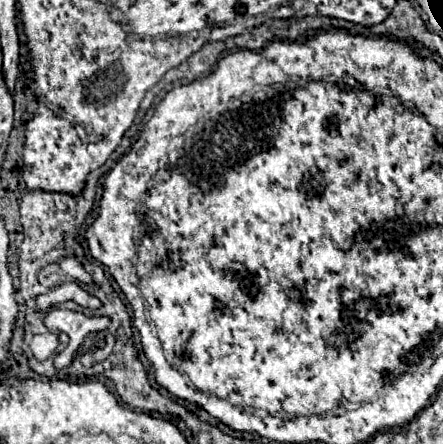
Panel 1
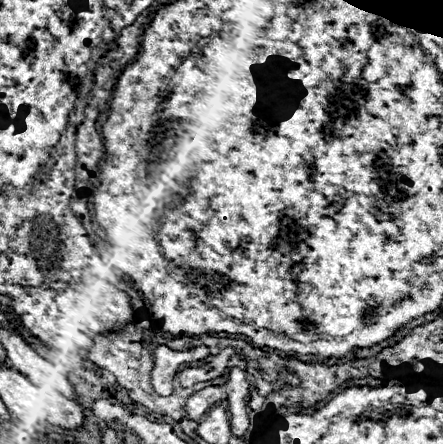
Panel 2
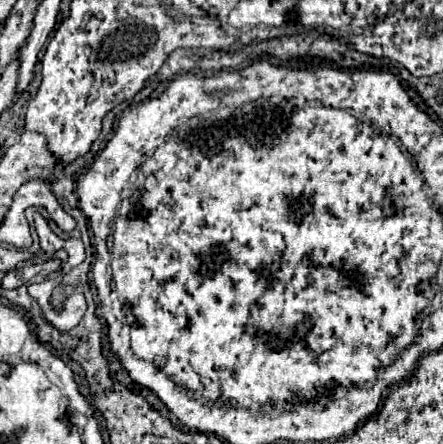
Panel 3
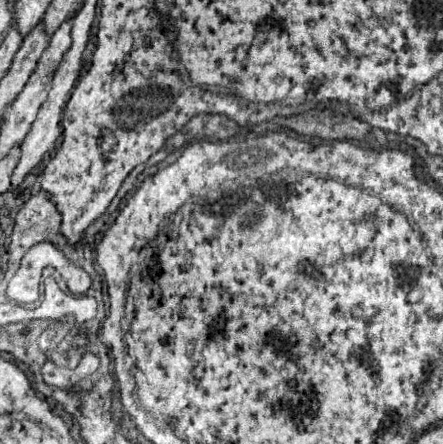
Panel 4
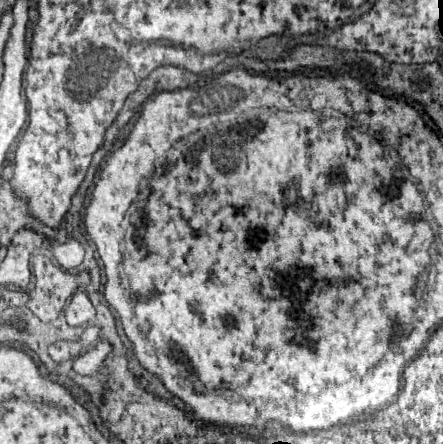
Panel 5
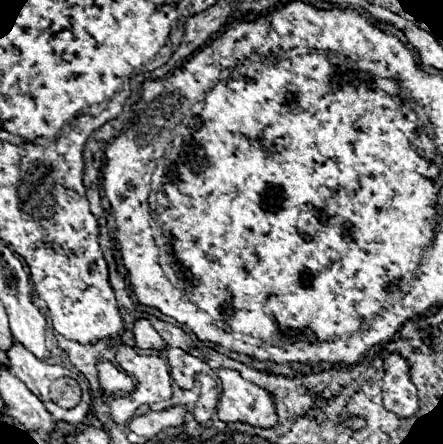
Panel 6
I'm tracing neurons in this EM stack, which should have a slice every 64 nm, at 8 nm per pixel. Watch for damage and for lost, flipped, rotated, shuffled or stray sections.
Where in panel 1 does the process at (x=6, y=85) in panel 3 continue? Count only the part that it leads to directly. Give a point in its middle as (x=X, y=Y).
(x=0, y=121)

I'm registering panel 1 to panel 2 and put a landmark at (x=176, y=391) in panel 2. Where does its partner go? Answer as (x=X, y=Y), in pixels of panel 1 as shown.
(x=51, y=293)

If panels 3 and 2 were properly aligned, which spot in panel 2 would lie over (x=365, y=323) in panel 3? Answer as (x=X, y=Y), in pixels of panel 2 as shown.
(x=398, y=102)

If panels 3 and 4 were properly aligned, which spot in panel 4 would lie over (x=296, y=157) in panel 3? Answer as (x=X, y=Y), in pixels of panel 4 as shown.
(x=311, y=225)

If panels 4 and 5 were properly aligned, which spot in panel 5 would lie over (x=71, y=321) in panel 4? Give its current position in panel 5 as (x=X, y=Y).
(x=67, y=291)

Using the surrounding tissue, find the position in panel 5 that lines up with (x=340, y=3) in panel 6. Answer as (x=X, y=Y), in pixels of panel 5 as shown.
(x=437, y=138)

